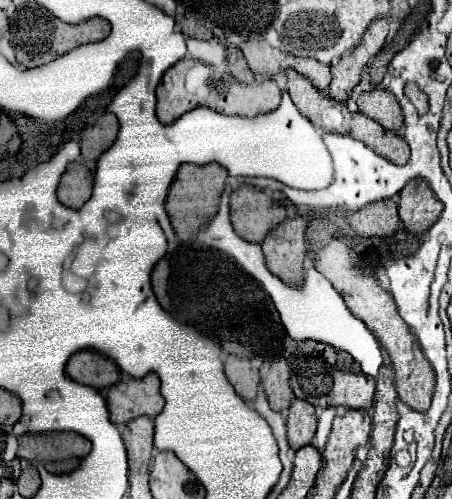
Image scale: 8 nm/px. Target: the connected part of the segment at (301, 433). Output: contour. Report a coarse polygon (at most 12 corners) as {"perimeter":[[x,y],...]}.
{"perimeter":[[294,400],[288,408],[288,442],[294,450],[316,432],[314,406]]}

